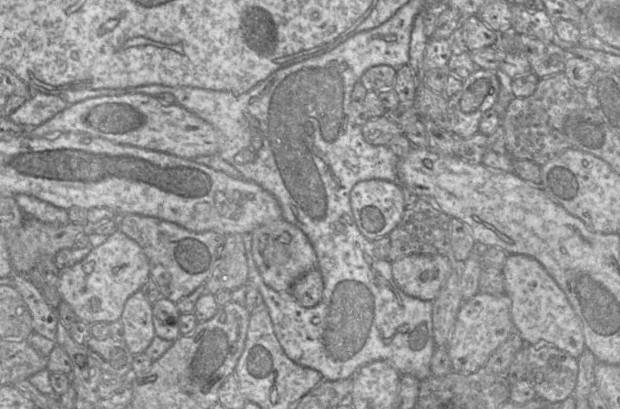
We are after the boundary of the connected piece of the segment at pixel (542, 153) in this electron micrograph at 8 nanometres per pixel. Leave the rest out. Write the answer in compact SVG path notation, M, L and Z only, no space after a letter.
M564 72L539 79L534 93L525 98L514 97L502 117L507 151L515 159L529 160L539 166L546 164L571 148L564 132L565 121L573 112L586 108L584 93L571 84Z

